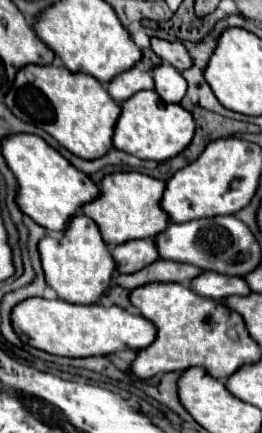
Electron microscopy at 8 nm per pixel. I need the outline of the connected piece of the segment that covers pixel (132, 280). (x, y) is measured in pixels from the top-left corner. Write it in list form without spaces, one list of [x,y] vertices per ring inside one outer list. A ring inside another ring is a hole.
[[[157,260],[149,264],[147,268],[127,274],[119,278],[119,284],[127,290],[133,290],[137,286],[147,286],[153,282],[181,282],[181,284],[191,284],[193,276],[199,276],[203,272],[201,268],[195,268],[191,264],[179,264],[173,260]]]

